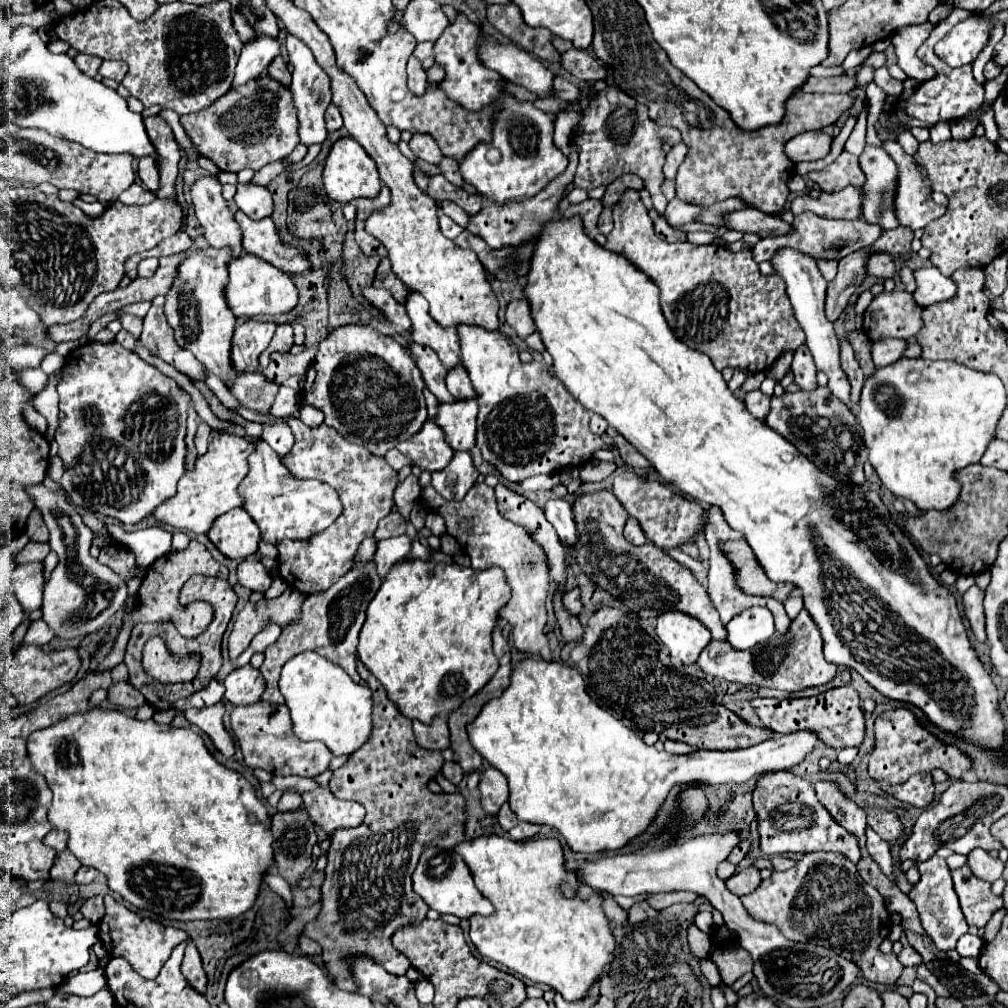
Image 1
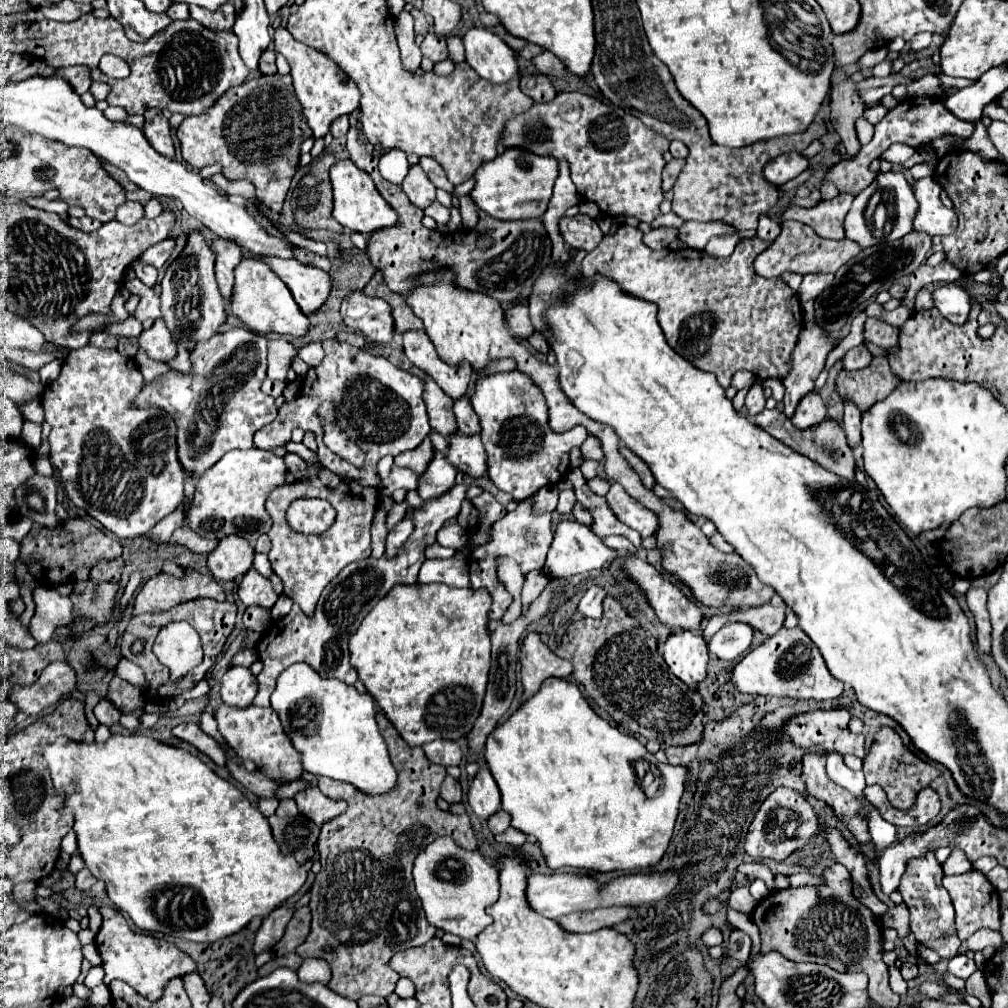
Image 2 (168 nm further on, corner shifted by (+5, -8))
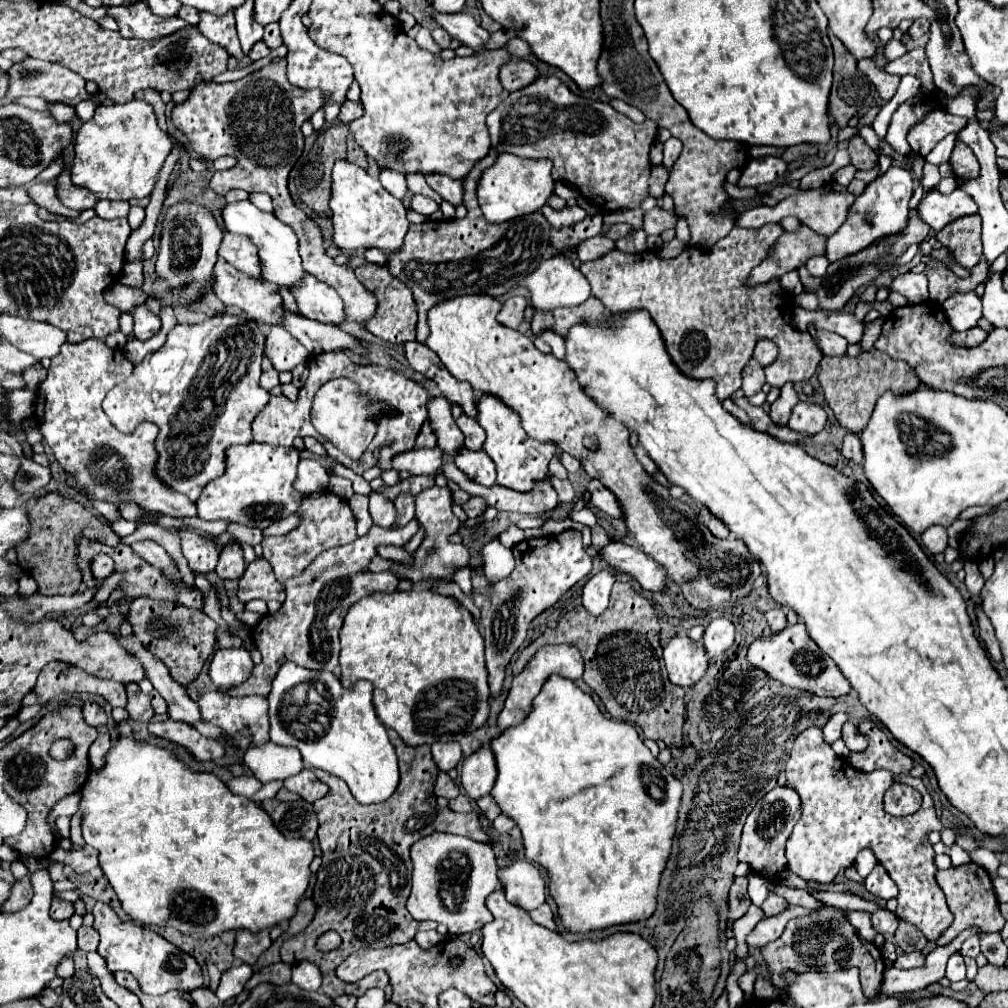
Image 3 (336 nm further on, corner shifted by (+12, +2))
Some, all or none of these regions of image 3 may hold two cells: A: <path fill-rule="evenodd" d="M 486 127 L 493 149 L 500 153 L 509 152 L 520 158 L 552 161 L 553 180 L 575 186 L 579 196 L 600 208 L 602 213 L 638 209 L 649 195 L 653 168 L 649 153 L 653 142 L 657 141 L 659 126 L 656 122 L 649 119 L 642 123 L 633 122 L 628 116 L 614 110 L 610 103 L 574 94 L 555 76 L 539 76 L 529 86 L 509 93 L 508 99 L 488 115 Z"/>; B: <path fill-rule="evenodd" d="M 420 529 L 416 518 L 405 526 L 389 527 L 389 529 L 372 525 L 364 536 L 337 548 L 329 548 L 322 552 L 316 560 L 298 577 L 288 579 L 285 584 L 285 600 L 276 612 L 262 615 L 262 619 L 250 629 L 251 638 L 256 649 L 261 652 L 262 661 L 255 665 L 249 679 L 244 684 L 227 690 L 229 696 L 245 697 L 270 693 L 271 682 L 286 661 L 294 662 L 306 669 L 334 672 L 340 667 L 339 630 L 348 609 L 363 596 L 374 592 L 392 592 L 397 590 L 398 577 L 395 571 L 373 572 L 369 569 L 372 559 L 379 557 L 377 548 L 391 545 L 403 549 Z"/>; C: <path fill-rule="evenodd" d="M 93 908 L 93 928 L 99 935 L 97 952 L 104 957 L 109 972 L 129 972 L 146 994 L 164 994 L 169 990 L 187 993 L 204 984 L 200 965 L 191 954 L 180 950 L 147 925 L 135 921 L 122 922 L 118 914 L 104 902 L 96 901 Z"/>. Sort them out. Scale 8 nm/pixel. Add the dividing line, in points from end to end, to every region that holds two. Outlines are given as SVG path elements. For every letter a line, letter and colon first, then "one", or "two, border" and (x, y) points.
A: one
B: one
C: one

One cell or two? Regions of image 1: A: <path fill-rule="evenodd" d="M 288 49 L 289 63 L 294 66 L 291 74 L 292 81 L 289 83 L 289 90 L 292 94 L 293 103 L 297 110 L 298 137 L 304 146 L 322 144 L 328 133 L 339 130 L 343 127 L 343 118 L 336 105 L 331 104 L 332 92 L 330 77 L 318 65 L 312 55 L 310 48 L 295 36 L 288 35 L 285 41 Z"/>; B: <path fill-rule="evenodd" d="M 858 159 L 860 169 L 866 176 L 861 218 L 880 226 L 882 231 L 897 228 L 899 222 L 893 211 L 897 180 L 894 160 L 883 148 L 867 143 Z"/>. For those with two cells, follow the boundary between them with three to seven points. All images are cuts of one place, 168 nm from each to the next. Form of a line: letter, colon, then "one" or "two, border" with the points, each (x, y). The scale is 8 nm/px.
A: two, border (330, 102), (323, 114), (325, 128), (328, 132)
B: one

